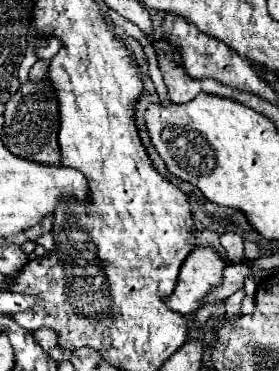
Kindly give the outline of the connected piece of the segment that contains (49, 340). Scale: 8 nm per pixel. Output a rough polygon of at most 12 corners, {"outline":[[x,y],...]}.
{"outline":[[34,330],[36,342],[46,352],[58,346],[56,330]]}

